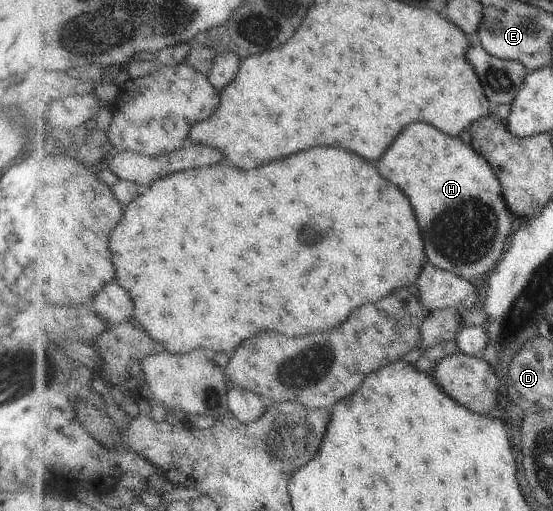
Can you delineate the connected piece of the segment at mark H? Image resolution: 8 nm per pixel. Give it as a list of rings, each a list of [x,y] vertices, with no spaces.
[[[418,122],[410,126],[410,130],[406,130],[390,148],[390,154],[386,154],[386,158],[380,162],[380,170],[386,174],[386,178],[398,182],[406,194],[410,194],[426,234],[429,260],[436,266],[477,282],[482,281],[502,260],[513,236],[514,216],[506,204],[501,181],[494,174],[493,166],[478,154],[473,144],[466,144],[461,137],[454,138],[428,122]]]

